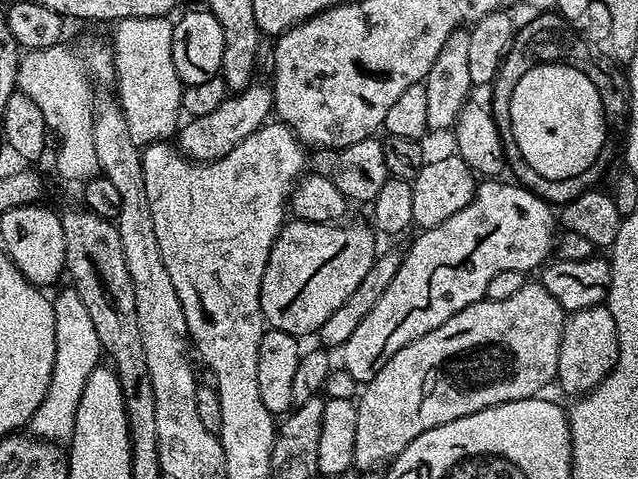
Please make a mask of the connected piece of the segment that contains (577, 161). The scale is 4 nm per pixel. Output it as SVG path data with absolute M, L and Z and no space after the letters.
M537 65L528 75L517 75L515 82L510 93L509 133L516 135L516 147L520 147L520 155L532 171L540 171L544 179L572 179L599 161L608 126L602 100L588 75L571 65Z

